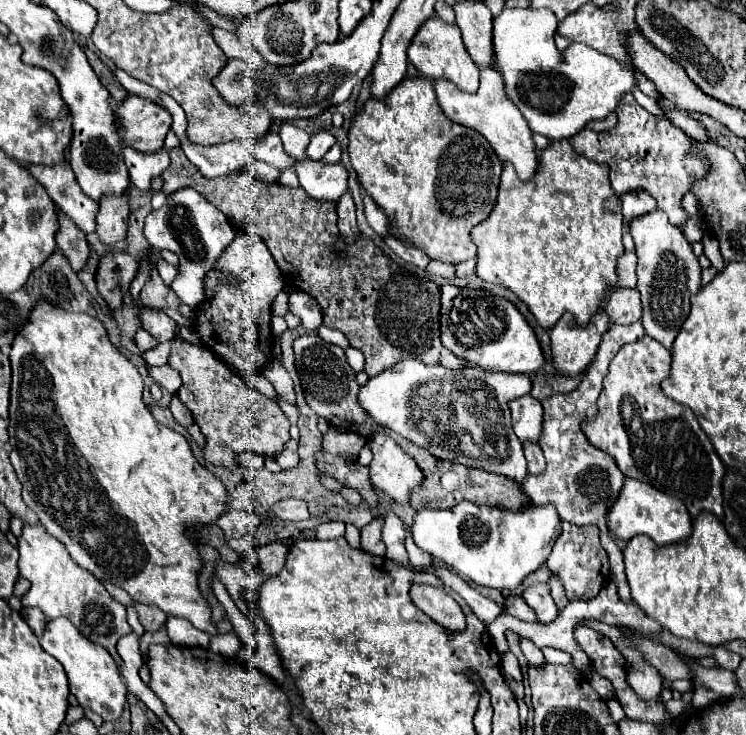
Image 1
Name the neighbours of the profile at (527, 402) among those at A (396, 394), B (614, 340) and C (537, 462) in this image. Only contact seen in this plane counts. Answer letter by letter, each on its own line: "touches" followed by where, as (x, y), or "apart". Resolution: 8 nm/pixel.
A: touches (511, 418)
B: touches (541, 421)
C: touches (531, 442)

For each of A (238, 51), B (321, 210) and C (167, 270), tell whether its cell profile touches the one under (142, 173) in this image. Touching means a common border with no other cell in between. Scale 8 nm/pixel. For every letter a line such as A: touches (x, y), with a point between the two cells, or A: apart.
A: apart
B: touches (168, 164)
C: apart

